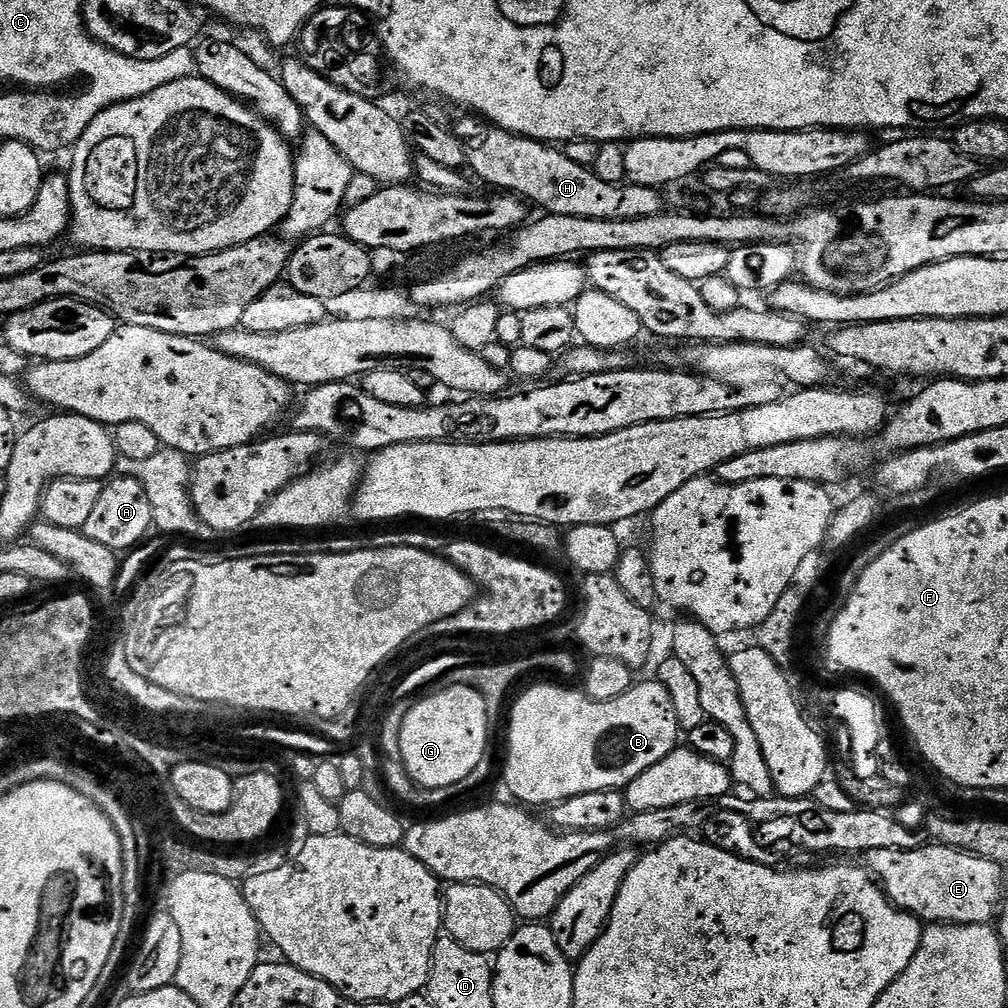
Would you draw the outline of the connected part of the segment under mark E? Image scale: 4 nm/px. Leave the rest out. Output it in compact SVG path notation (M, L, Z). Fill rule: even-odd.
M935 842L919 848L870 850L862 860L888 899L921 922L992 924L1002 911L1005 869L992 860Z

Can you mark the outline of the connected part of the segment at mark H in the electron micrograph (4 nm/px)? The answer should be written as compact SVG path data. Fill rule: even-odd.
M469 115L469 128L459 133L460 141L464 147L464 158L471 175L477 181L485 180L489 189L499 190L504 194L520 197L529 205L544 208L545 213L553 216L569 216L570 218L594 218L595 220L633 220L634 218L650 218L658 216L665 211L666 204L659 191L637 184L611 184L602 182L598 174L594 174L591 168L578 166L566 158L566 154L559 147L544 144L541 140L531 140L525 136L519 136L513 132L507 132L491 124L483 116Z

